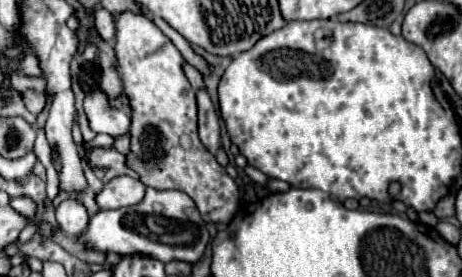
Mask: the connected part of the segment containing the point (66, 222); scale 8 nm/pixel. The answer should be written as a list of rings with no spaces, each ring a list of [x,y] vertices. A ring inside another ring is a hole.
[[[79,199],[61,201],[57,205],[57,223],[65,235],[79,237],[89,223],[89,215],[87,215],[85,205]]]

